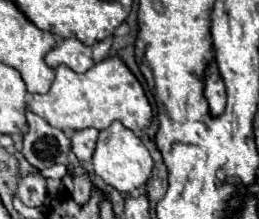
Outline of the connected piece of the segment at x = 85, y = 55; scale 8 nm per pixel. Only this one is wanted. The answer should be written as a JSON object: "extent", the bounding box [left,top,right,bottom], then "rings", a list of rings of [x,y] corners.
{"extent":[44,38,94,72],"rings":[[[68,38],[68,40],[62,40],[56,48],[52,48],[44,60],[50,68],[58,68],[60,64],[66,64],[74,72],[86,72],[88,68],[94,66],[94,60],[90,56],[92,56],[90,46],[82,44],[76,38]]]}

